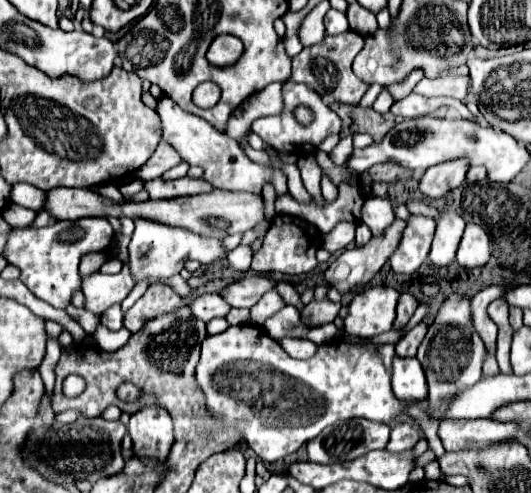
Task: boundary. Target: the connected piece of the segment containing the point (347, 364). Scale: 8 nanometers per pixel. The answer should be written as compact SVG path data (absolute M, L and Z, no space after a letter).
M251 323L231 325L227 331L205 337L201 343L201 357L195 369L195 379L205 395L207 411L213 419L231 425L243 441L257 453L259 459L273 463L303 447L307 441L317 437L327 425L341 419L365 417L377 423L393 423L397 417L407 415L409 407L419 407L425 413L431 411L429 401L403 401L393 395L391 375L383 365L379 343L351 343L347 339L321 343L311 359L289 357L275 339L271 339L261 327Z

